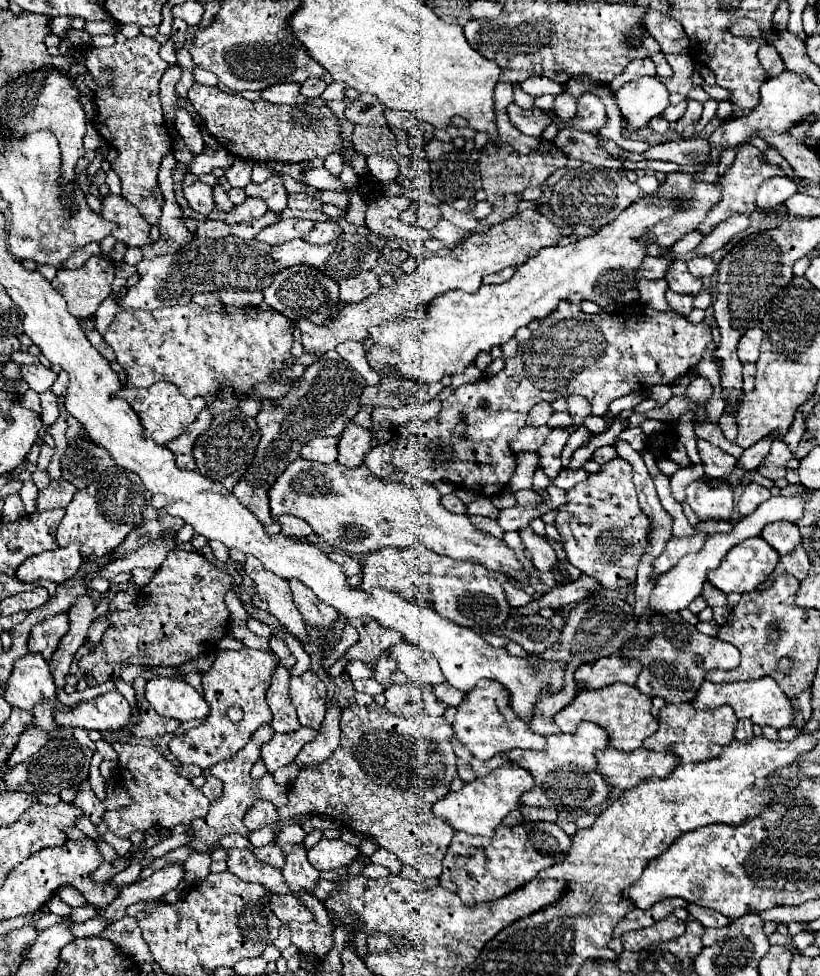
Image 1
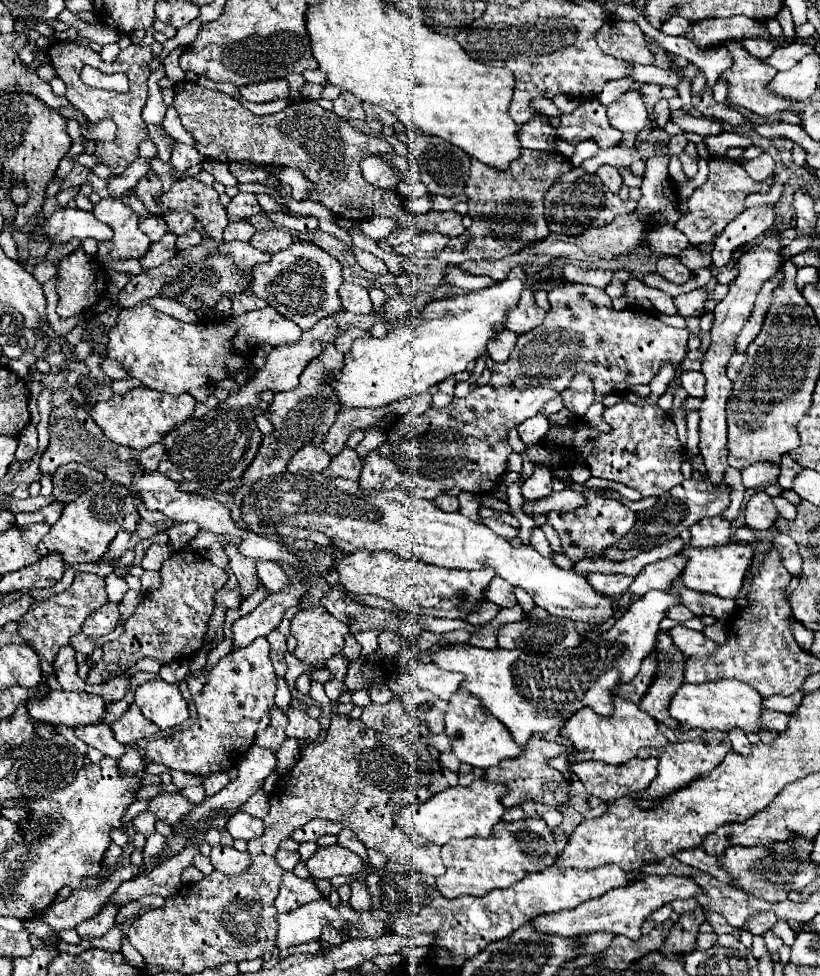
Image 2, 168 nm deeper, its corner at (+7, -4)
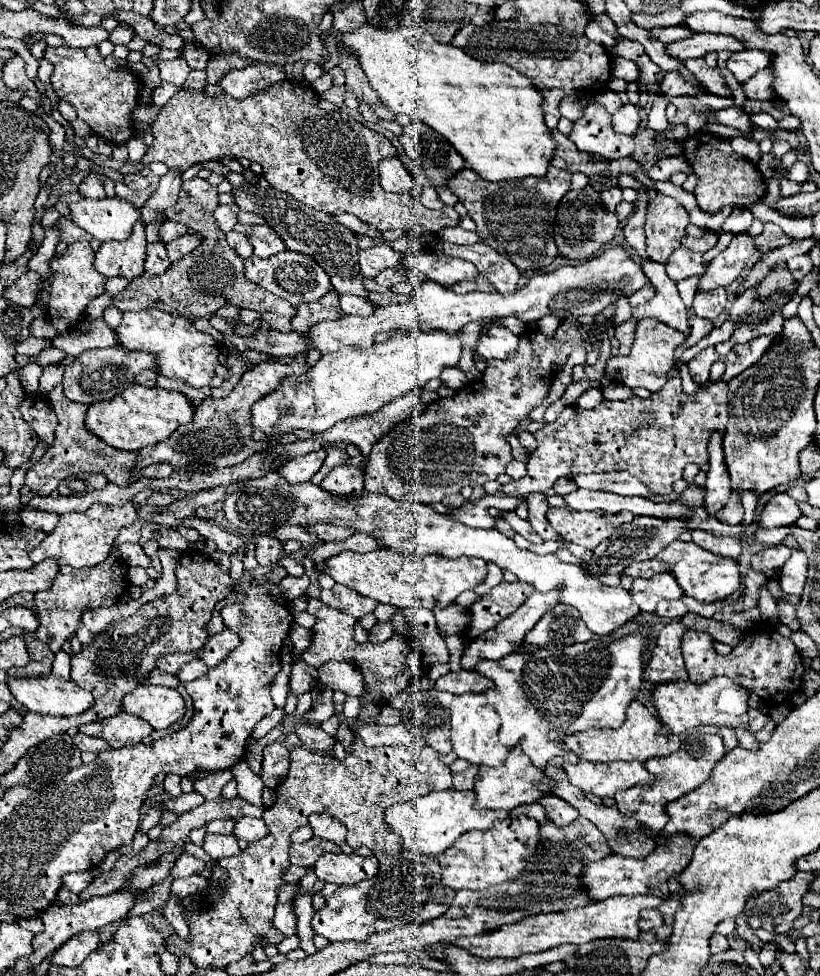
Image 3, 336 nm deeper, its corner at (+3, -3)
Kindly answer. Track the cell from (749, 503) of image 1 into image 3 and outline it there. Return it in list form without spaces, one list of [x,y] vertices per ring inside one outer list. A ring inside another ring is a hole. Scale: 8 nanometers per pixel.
[[[776,493],[776,495],[772,495],[770,503],[764,507],[764,511],[760,515],[760,527],[774,529],[774,527],[792,525],[798,521],[798,517],[802,517],[798,503],[786,493]]]

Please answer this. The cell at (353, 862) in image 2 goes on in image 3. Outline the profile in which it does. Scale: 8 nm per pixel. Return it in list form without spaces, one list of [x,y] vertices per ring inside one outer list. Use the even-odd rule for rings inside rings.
[[[324,853],[314,865],[316,877],[326,883],[336,885],[356,885],[360,881],[372,879],[378,873],[376,857],[360,857],[346,853]]]

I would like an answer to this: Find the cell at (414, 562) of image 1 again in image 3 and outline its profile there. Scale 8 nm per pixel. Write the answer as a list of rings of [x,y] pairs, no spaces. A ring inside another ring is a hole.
[[[376,549],[372,553],[342,551],[340,555],[326,559],[320,571],[334,577],[364,597],[378,603],[390,603],[394,607],[446,607],[468,589],[474,589],[486,577],[484,559],[444,559],[440,555],[398,555],[390,549]]]

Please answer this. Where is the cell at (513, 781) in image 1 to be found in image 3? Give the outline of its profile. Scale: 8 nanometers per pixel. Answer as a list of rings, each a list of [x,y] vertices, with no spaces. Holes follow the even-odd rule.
[[[434,791],[420,799],[412,799],[406,803],[392,805],[384,811],[386,827],[396,833],[402,839],[402,847],[412,853],[424,853],[424,855],[440,855],[448,847],[454,845],[454,841],[464,835],[470,829],[490,829],[494,821],[506,819],[506,811],[492,811],[492,809],[476,809],[476,793],[474,791]]]

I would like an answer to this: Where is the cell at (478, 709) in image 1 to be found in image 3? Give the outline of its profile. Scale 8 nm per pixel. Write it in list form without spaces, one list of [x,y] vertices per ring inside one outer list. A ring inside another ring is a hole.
[[[464,693],[456,695],[450,703],[450,723],[452,723],[452,747],[460,759],[466,759],[474,765],[500,767],[508,755],[508,747],[498,741],[500,719],[492,705],[484,699],[482,693]]]

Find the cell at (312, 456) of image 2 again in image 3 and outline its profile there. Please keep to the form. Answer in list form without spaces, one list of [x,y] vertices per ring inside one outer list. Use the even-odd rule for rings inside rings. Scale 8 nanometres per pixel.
[[[320,449],[320,451],[314,451],[314,453],[286,461],[284,465],[278,467],[278,473],[284,479],[288,479],[288,483],[304,483],[304,481],[310,481],[312,475],[318,473],[324,459],[326,459],[326,451]]]

